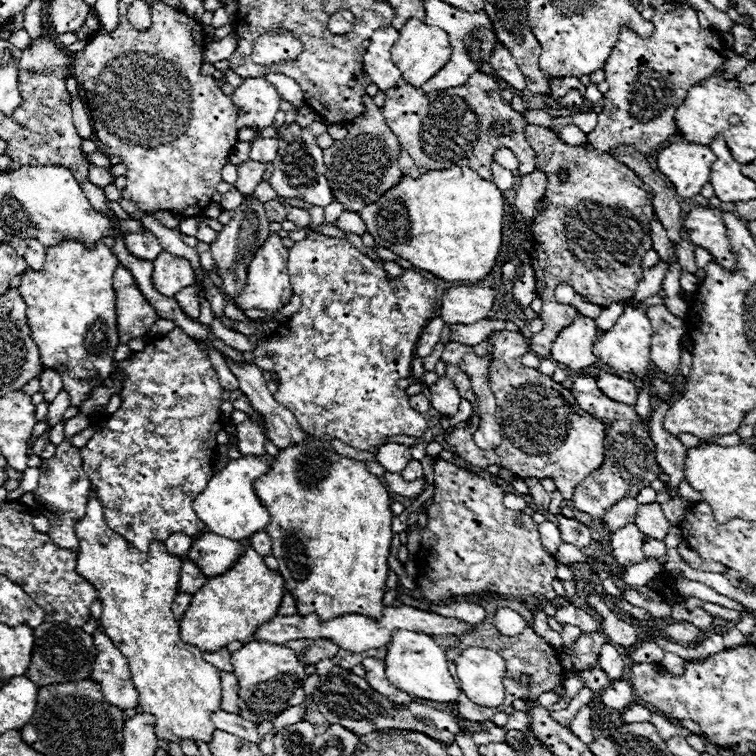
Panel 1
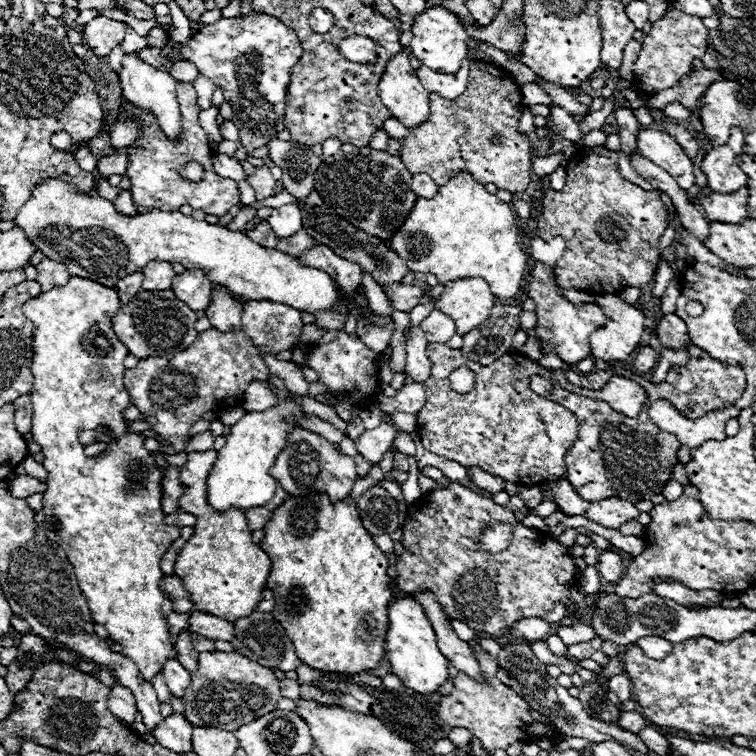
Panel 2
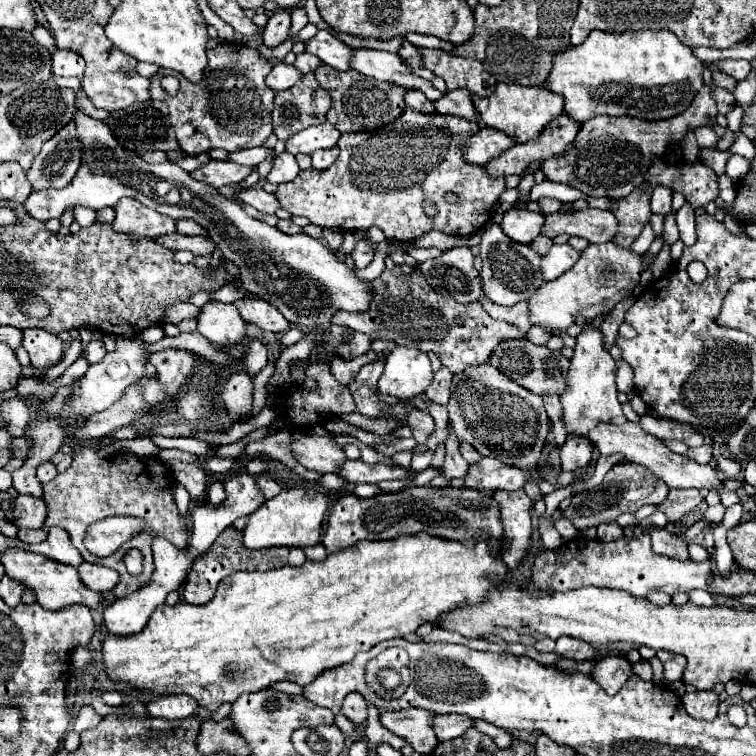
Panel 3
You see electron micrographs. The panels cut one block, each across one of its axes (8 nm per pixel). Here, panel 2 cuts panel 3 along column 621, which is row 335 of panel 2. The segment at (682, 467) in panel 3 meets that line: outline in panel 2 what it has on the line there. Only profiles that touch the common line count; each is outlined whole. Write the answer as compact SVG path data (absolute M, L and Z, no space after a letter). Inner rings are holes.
M436 308L422 320L422 330L426 334L426 340L428 342L438 342L438 344L444 344L448 342L454 334L456 334L456 326L454 322L450 320L450 316L438 312Z

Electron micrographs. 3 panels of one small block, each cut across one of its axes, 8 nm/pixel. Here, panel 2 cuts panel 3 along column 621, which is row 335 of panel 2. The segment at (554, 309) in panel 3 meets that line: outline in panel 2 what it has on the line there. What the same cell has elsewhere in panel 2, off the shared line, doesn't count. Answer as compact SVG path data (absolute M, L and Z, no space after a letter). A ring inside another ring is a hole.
M250 300L244 302L242 332L250 336L254 348L260 354L272 354L292 350L302 334L302 318L296 308L268 302Z

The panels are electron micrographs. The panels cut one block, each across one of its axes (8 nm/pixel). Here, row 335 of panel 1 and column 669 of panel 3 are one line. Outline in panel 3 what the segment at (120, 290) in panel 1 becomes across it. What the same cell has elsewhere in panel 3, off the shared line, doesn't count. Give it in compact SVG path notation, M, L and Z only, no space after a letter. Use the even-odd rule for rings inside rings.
M714 70L712 72L712 84L704 86L700 94L696 94L692 106L684 114L678 114L668 120L640 120L630 116L596 116L582 124L580 134L576 136L576 142L568 146L560 158L548 158L548 162L542 164L542 170L548 180L554 182L566 182L578 190L582 190L586 196L600 198L600 196L612 196L612 198L624 198L632 194L642 182L648 172L648 166L654 158L662 158L670 144L680 144L688 132L694 132L700 126L714 126L714 120L718 116L716 100L712 98L712 90L726 88L728 92L734 92L736 78Z

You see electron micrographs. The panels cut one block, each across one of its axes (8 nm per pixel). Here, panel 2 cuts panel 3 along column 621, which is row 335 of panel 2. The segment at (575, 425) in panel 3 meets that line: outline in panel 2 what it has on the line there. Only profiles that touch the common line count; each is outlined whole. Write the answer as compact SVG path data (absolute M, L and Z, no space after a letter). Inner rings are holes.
M408 326L406 328L408 342L404 344L406 348L406 370L404 374L410 376L412 380L424 382L430 376L430 360L426 356L426 336L420 326Z

